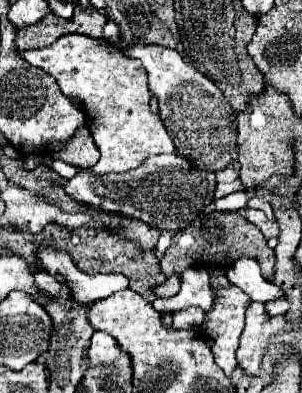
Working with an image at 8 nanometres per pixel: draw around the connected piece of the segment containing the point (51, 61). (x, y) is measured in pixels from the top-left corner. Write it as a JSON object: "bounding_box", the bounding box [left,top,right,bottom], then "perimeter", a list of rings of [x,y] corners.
{"bounding_box":[17,35,175,175],"perimeter":[[[63,35],[49,47],[17,51],[27,63],[53,75],[65,97],[77,97],[83,101],[85,123],[101,151],[101,159],[91,167],[95,175],[131,171],[151,155],[175,153],[175,145],[159,113],[151,113],[149,109],[151,91],[147,87],[147,73],[141,61],[127,59],[119,51],[109,49],[111,45],[105,39]]]}

